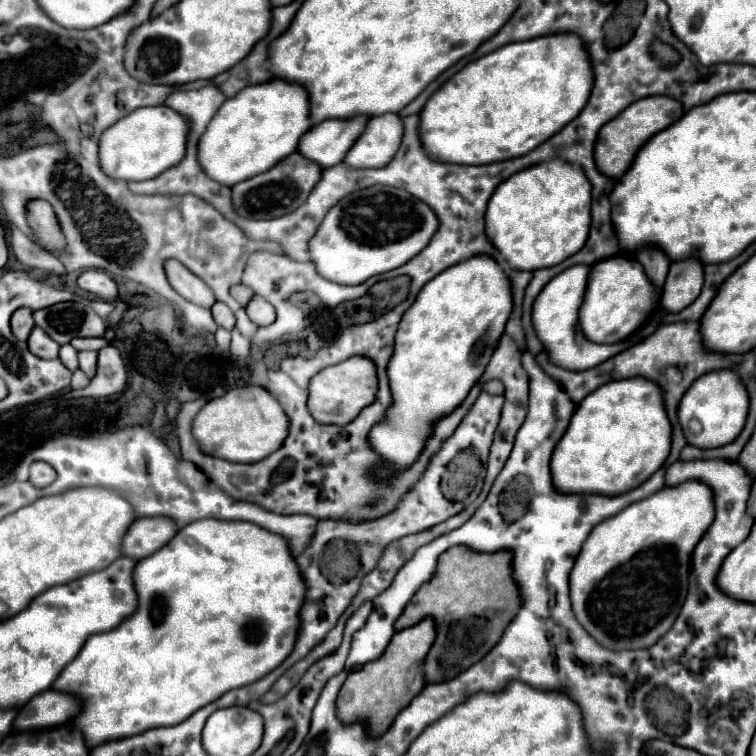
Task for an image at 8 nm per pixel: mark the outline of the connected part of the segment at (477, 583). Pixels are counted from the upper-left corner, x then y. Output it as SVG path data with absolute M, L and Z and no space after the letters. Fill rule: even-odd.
M454 546L440 556L436 576L410 600L404 614L396 622L396 630L414 626L426 616L436 620L438 636L426 656L424 674L426 682L442 682L482 660L498 644L506 626L520 608L522 596L512 578L512 552L476 552L468 546Z

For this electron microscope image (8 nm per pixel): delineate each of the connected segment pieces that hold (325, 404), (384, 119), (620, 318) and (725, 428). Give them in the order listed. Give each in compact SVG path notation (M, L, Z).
M352 356L346 362L330 366L318 372L310 384L310 398L308 408L310 414L322 424L348 424L352 422L362 408L370 406L376 400L378 392L378 378L376 378L376 364L366 356Z
M382 114L370 118L364 134L346 154L344 162L352 168L386 166L402 144L404 124L398 114Z
M622 254L612 256L592 266L586 298L580 310L582 330L588 340L600 344L614 344L618 340L626 340L648 320L652 310L658 308L658 300L658 288L648 280L642 264L636 258Z
M722 368L700 376L692 384L692 388L684 394L684 400L680 402L678 418L690 444L700 448L718 448L730 444L742 432L748 410L750 398L742 378L732 368Z

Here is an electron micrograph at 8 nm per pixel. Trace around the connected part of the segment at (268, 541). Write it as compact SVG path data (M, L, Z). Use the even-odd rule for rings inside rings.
M216 518L192 522L192 524L184 526L164 548L160 548L152 556L138 562L138 566L134 568L134 584L136 584L136 592L138 592L138 610L128 620L124 620L118 628L90 636L84 644L84 648L80 650L80 654L76 656L76 660L72 660L72 664L68 664L68 668L64 668L64 672L58 676L58 680L54 684L54 690L64 690L70 694L76 694L84 702L84 712L78 718L74 718L74 724L84 734L88 748L94 748L96 744L102 744L108 740L136 736L138 732L146 732L156 726L180 724L188 716L192 716L192 712L196 712L202 706L210 704L212 700L220 698L224 692L242 688L246 684L252 684L252 682L264 678L280 662L284 662L286 656L294 650L298 630L300 630L300 608L304 604L306 582L302 578L302 572L300 572L296 560L290 554L290 548L288 548L288 542L284 540L284 536L280 538L272 532L266 532L258 524L248 524L242 520L226 522L226 520L216 520Z

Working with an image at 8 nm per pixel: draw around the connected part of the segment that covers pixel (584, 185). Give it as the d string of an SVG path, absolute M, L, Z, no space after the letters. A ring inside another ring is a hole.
M552 160L516 172L488 202L488 238L518 270L540 270L576 254L590 232L592 184L580 166Z

